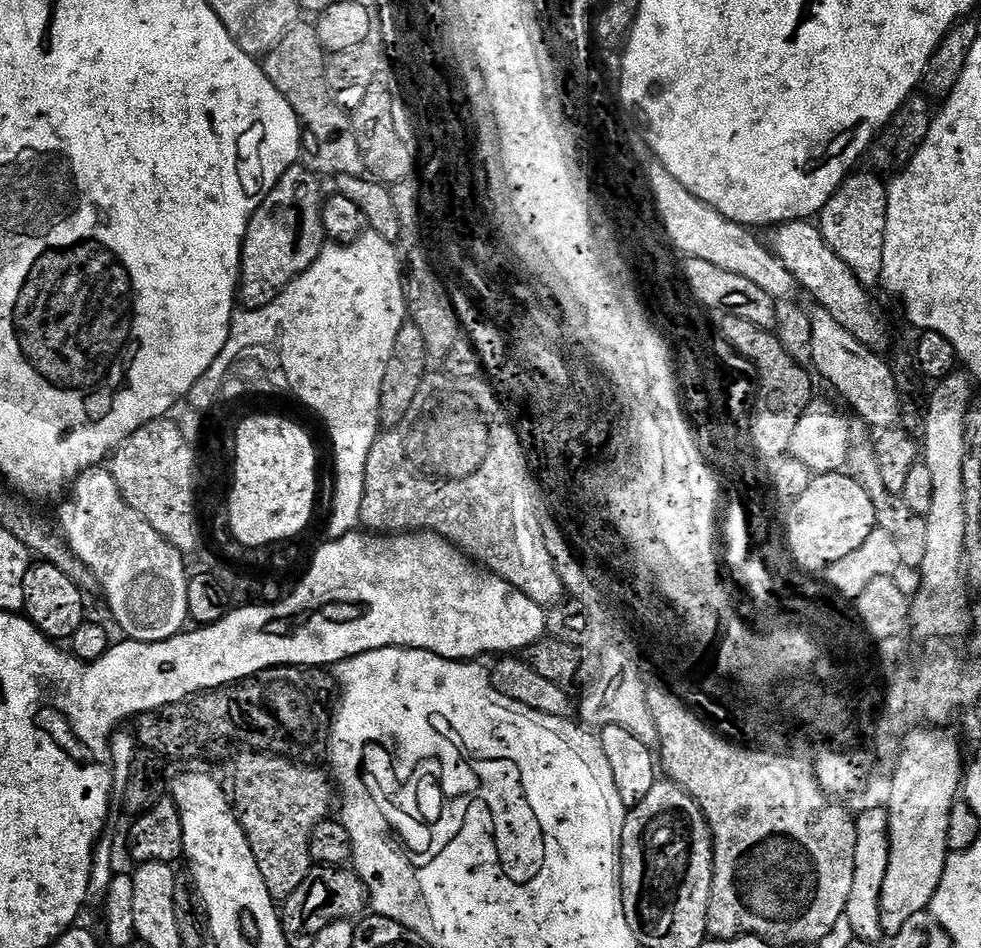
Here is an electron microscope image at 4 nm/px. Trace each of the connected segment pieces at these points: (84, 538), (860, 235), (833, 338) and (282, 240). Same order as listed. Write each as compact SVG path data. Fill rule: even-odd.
M107 467L82 473L71 485L71 492L72 497L60 508L59 531L74 555L94 574L123 635L147 644L179 636L190 620L190 572L184 569L185 557L126 503Z
M856 170L828 199L818 214L822 238L850 266L854 278L865 288L875 289L882 281L882 250L886 246L886 214L888 213L888 184L875 171ZM880 179L880 180L879 180Z
M819 306L810 312L812 318L812 359L811 367L820 371L824 380L829 380L840 391L840 396L865 420L873 424L876 430L891 429L900 416L901 393L896 387L896 378L892 374L892 364L884 361L883 355L867 348L854 334L842 330L826 310Z
M293 166L282 174L280 181L248 219L246 238L240 255L240 282L238 304L241 309L256 312L270 306L305 272L326 247L322 226L322 206L325 197L320 196L320 184L315 172L307 166Z

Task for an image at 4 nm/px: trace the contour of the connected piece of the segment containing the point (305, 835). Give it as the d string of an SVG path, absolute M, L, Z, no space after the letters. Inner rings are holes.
M244 750L241 753L241 756L236 760L236 781L233 782L232 788L230 784L230 799L234 805L238 822L250 842L250 850L254 850L254 862L258 862L258 870L262 870L262 882L266 882L266 890L272 895L273 900L282 902L286 898L290 898L290 894L294 894L294 890L298 890L298 886L302 886L302 882L308 877L308 873L314 867L314 861L312 859L312 830L318 827L322 821L329 819L333 815L334 784L330 779L329 773L325 769L325 773L323 772L323 767L297 764L294 760L286 760L283 756L274 756L267 752Z

